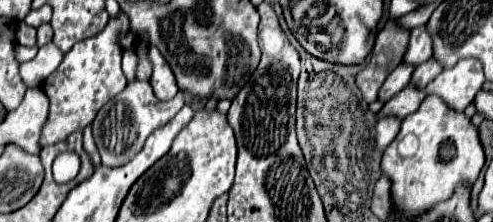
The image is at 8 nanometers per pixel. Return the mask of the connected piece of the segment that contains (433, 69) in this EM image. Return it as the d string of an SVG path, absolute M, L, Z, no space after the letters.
M430 58L430 60L424 62L422 66L416 66L410 84L412 84L414 88L418 88L418 90L424 90L424 86L426 86L430 80L434 80L440 72L442 72L442 68L438 66L438 62L434 62L434 58Z

